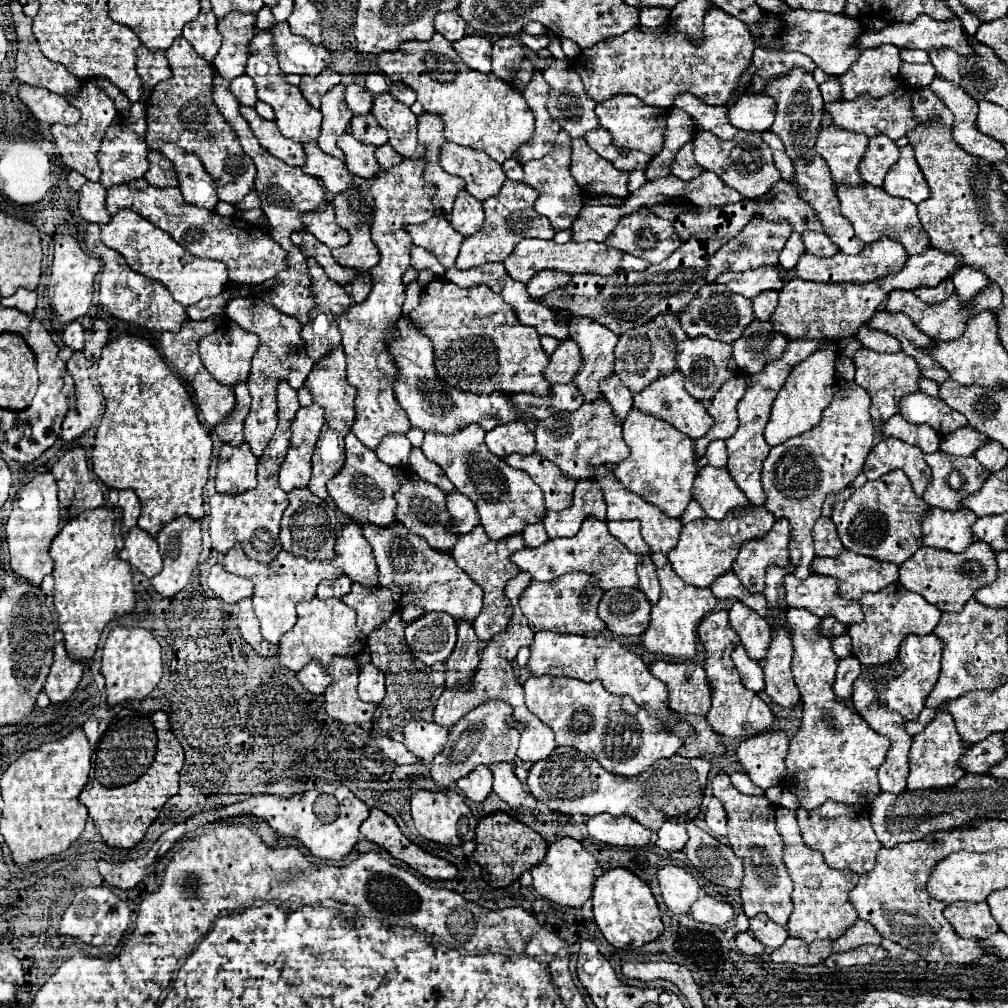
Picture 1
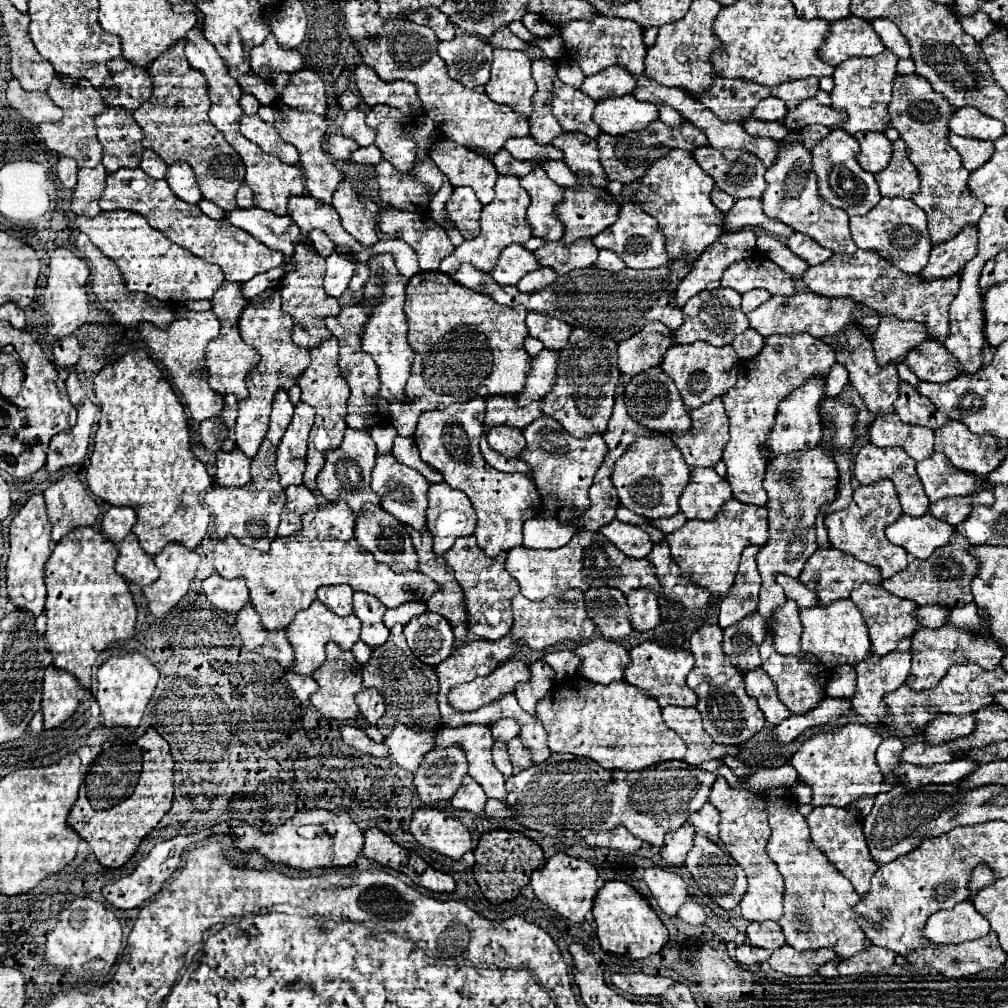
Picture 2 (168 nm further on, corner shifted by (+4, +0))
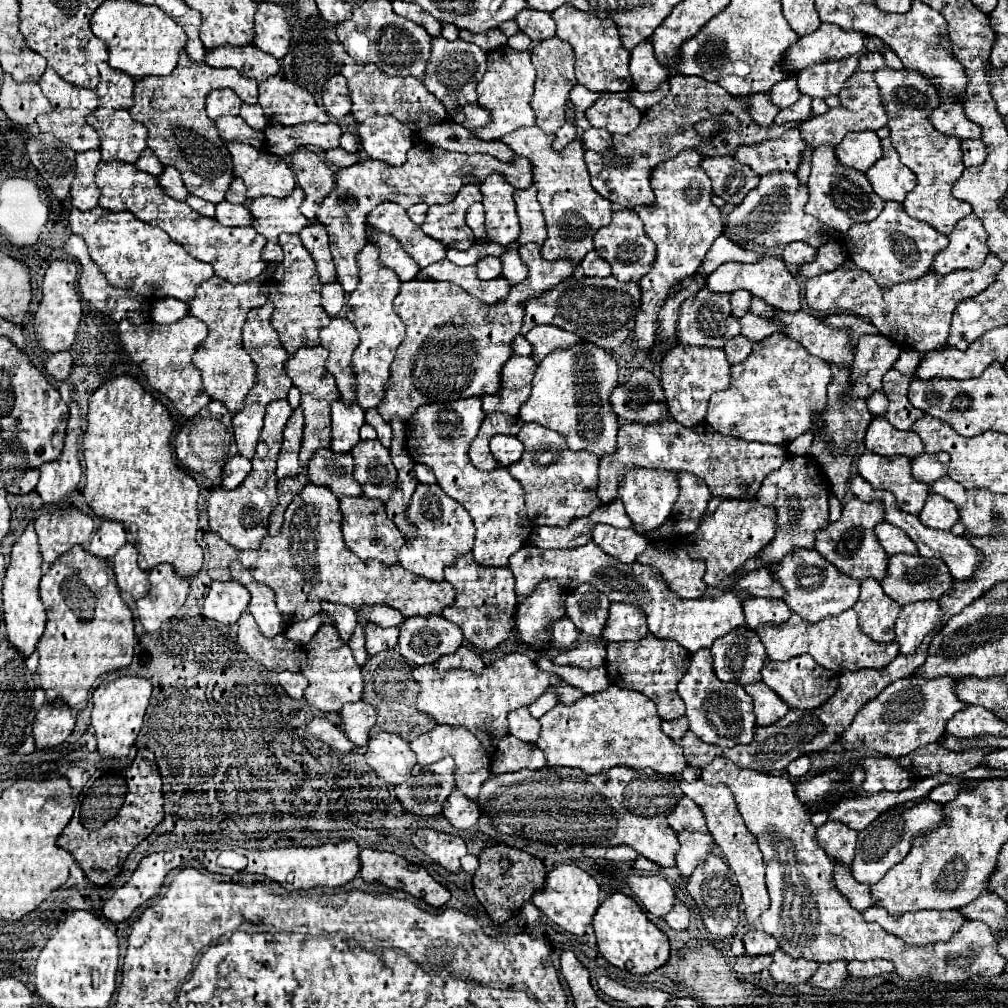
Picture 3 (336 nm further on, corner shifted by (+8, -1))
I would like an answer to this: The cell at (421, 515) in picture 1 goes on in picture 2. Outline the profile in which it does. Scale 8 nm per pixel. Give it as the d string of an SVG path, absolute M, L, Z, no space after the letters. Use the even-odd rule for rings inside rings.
M379 455L377 463L373 467L373 473L371 473L371 489L381 497L381 507L387 513L395 515L401 523L405 523L417 531L425 531L425 527L427 527L425 509L429 505L429 501L427 501L429 481L425 477L421 477L415 469L409 469L409 467L397 463L397 459L393 459L393 455Z

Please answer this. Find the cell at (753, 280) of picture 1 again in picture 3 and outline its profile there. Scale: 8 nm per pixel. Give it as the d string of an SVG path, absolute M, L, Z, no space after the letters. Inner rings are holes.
M761 256L757 262L753 264L743 264L743 262L727 262L721 264L709 278L707 278L707 286L713 292L735 292L739 288L751 292L753 296L763 298L767 304L771 304L773 308L785 310L785 312L797 312L801 310L801 298L799 298L799 284L795 280L795 276L789 272L789 268L785 266L783 260L775 258L775 256Z

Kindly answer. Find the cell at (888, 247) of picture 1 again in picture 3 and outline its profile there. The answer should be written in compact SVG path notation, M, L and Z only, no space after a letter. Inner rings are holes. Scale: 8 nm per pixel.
M989 254L983 266L975 272L949 272L945 276L931 272L917 282L905 282L885 290L879 288L865 270L857 268L851 260L847 260L839 270L825 272L807 280L805 298L811 308L821 312L849 312L867 318L879 328L883 336L893 338L895 344L925 354L945 346L955 306L965 298L981 294L989 284L995 282L995 276L1001 268L1003 262L995 254Z

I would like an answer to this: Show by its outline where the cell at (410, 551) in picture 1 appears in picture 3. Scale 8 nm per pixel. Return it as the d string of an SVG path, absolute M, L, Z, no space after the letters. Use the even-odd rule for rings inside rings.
M341 496L339 508L343 514L343 522L341 522L343 540L353 554L357 554L361 560L379 558L383 564L397 564L397 552L401 550L401 544L405 540L399 528L387 518L385 506L381 504L381 500L367 498L367 496L357 496L357 498Z

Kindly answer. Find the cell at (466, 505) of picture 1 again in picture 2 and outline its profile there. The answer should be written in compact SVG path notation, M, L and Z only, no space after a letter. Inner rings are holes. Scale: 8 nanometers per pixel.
M435 483L429 487L429 511L427 511L427 529L433 535L433 551L437 555L443 555L457 537L473 535L477 517L473 515L473 505L469 503L467 495L463 491L451 489L447 483Z

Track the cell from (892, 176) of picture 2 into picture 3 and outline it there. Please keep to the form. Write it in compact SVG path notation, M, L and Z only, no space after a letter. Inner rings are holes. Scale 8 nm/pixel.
M883 138L883 156L867 170L867 178L879 198L897 202L903 202L917 184L913 172L899 162L891 138Z

